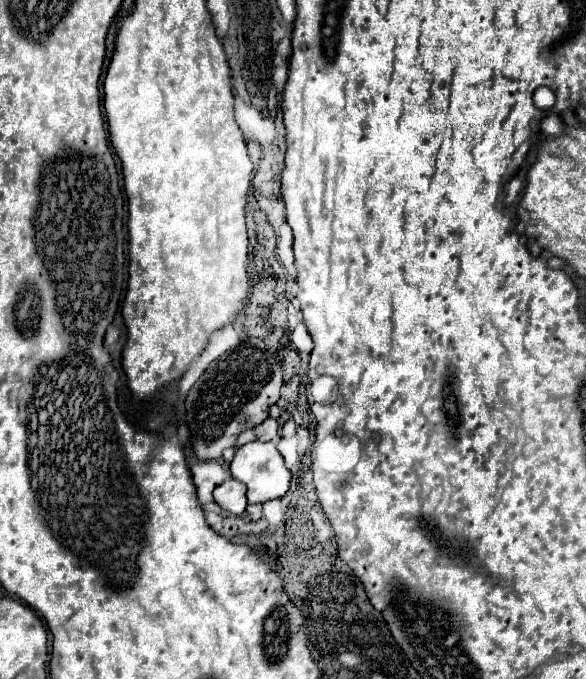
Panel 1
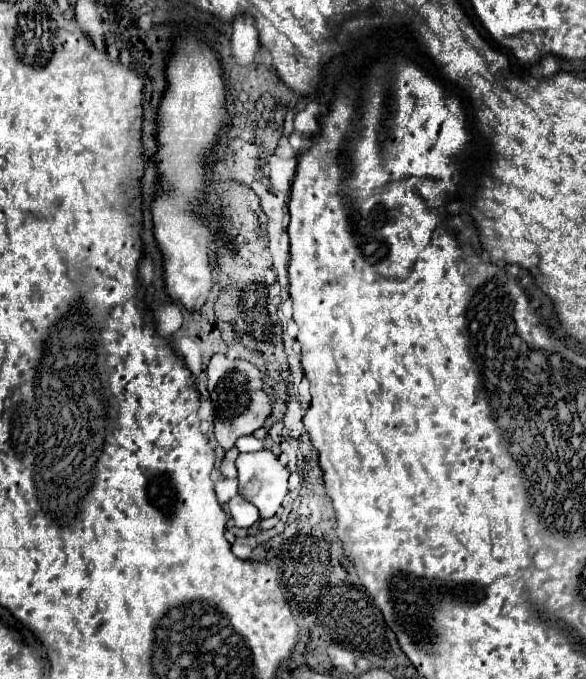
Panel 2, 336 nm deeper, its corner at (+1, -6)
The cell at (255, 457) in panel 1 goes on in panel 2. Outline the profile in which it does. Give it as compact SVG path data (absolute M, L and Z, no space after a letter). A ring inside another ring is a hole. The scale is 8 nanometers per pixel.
M270 450L240 454L236 468L240 494L258 508L260 518L272 518L288 494L290 472Z

